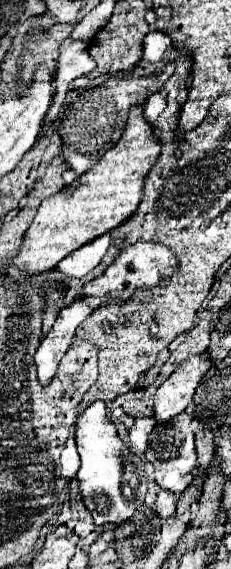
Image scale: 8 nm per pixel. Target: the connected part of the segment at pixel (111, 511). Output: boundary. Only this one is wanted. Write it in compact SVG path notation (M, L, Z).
M103 401L91 403L75 423L75 445L81 455L81 469L77 473L79 491L85 507L91 511L97 525L123 523L135 509L137 501L147 493L147 475L143 461L119 439L117 427L107 415Z

